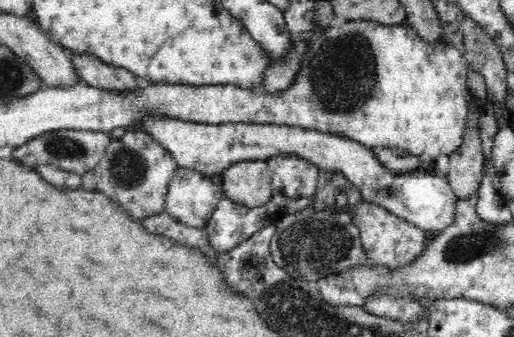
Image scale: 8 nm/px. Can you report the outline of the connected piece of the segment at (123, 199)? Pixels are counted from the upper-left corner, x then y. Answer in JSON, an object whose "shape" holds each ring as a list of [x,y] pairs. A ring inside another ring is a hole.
{"shape":[[[132,128],[122,139],[114,139],[101,165],[82,177],[81,187],[87,191],[105,193],[131,219],[145,219],[159,215],[166,209],[169,187],[179,168],[173,152],[161,144],[153,133]]]}

